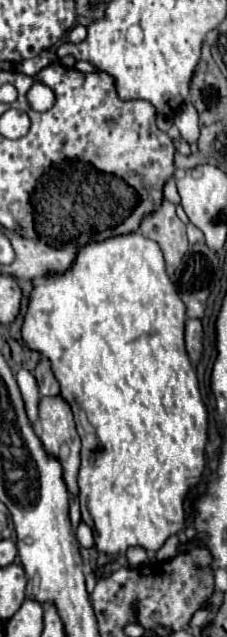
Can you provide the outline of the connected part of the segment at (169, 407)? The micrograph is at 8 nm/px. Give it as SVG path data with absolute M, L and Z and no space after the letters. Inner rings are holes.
M140 232L126 234L122 238L110 238L106 242L84 246L74 266L66 274L52 274L44 284L34 286L30 296L28 314L24 318L22 326L22 338L32 350L42 352L46 358L50 358L54 366L54 374L60 382L62 396L72 404L74 398L74 418L76 428L82 438L82 450L80 450L80 470L78 470L78 486L80 486L80 502L86 504L92 520L94 520L94 546L104 554L124 554L130 546L140 546L148 552L156 552L162 548L162 544L172 536L178 534L186 524L186 510L184 500L188 492L200 482L202 472L206 468L206 456L204 446L208 442L208 412L202 402L200 390L198 390L198 378L196 370L186 354L184 348L184 322L186 322L186 306L178 298L178 292L174 290L166 268L164 258L156 242L142 238Z

